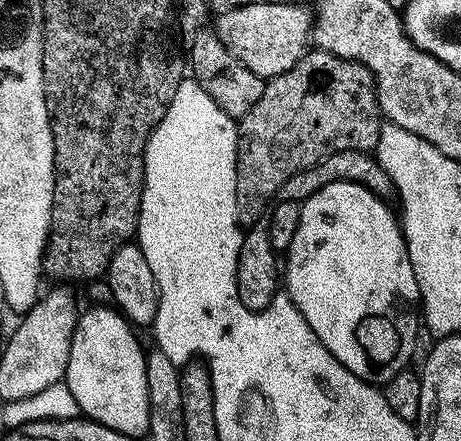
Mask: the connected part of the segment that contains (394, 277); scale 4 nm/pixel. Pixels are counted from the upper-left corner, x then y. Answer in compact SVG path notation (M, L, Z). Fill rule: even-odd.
M338 181L329 183L329 187L321 187L310 199L301 204L301 223L297 223L297 235L293 235L293 243L285 251L285 291L293 299L293 303L301 311L301 315L309 323L311 330L325 343L325 347L353 375L371 385L379 387L393 379L399 372L406 370L411 365L411 356L415 353L415 340L421 333L421 306L419 287L414 277L413 265L407 254L406 239L403 237L401 221L398 216L391 214L388 202L369 191L363 185Z

